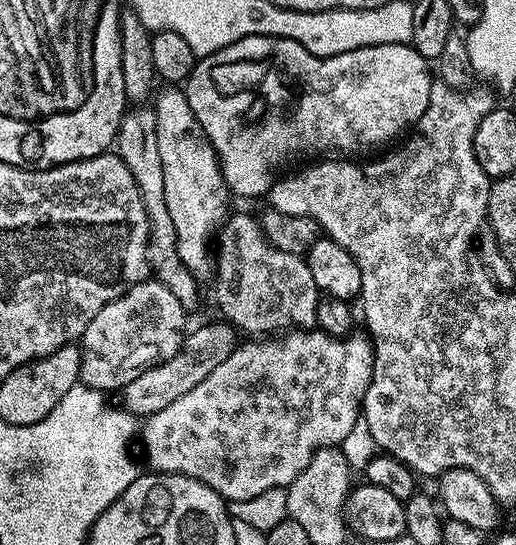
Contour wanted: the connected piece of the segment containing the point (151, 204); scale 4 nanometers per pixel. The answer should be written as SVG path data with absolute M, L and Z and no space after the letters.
M135 106L124 112L123 121L119 124L117 154L125 162L125 166L129 166L129 172L133 174L143 198L149 222L147 263L150 275L176 296L184 310L192 310L199 304L201 284L187 269L185 262L181 262L181 254L177 254L177 229L174 228L173 217L165 206L165 174L161 174L161 154L157 150L157 118L154 107Z

